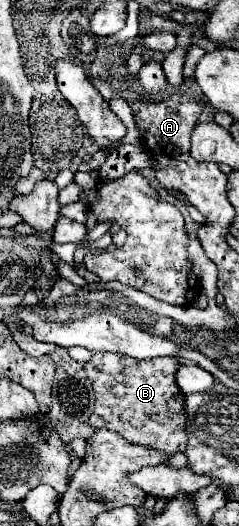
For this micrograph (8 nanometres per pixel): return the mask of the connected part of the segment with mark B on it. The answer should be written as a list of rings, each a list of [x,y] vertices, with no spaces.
[[[98,352],[84,364],[96,394],[96,406],[90,416],[94,430],[106,428],[118,432],[132,444],[164,450],[168,454],[184,452],[186,448],[186,412],[184,394],[176,386],[176,358],[136,360],[130,356]]]

